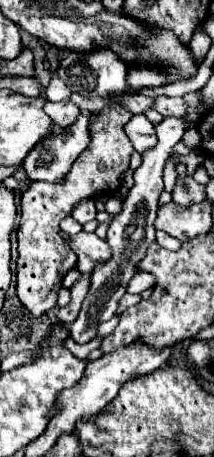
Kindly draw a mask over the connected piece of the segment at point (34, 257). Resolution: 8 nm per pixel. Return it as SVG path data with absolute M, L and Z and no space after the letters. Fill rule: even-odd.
M122 106L104 108L102 112L94 112L94 120L90 122L92 142L90 146L76 158L70 172L62 182L30 182L30 186L22 192L20 202L20 226L18 226L18 260L16 260L16 292L20 302L38 318L56 308L58 292L62 290L64 274L76 264L76 254L70 250L68 242L62 238L60 222L72 214L78 202L88 198L98 198L102 192L110 196L116 194L122 184L122 174L130 168L132 142L124 134L124 124L132 118L128 110Z

